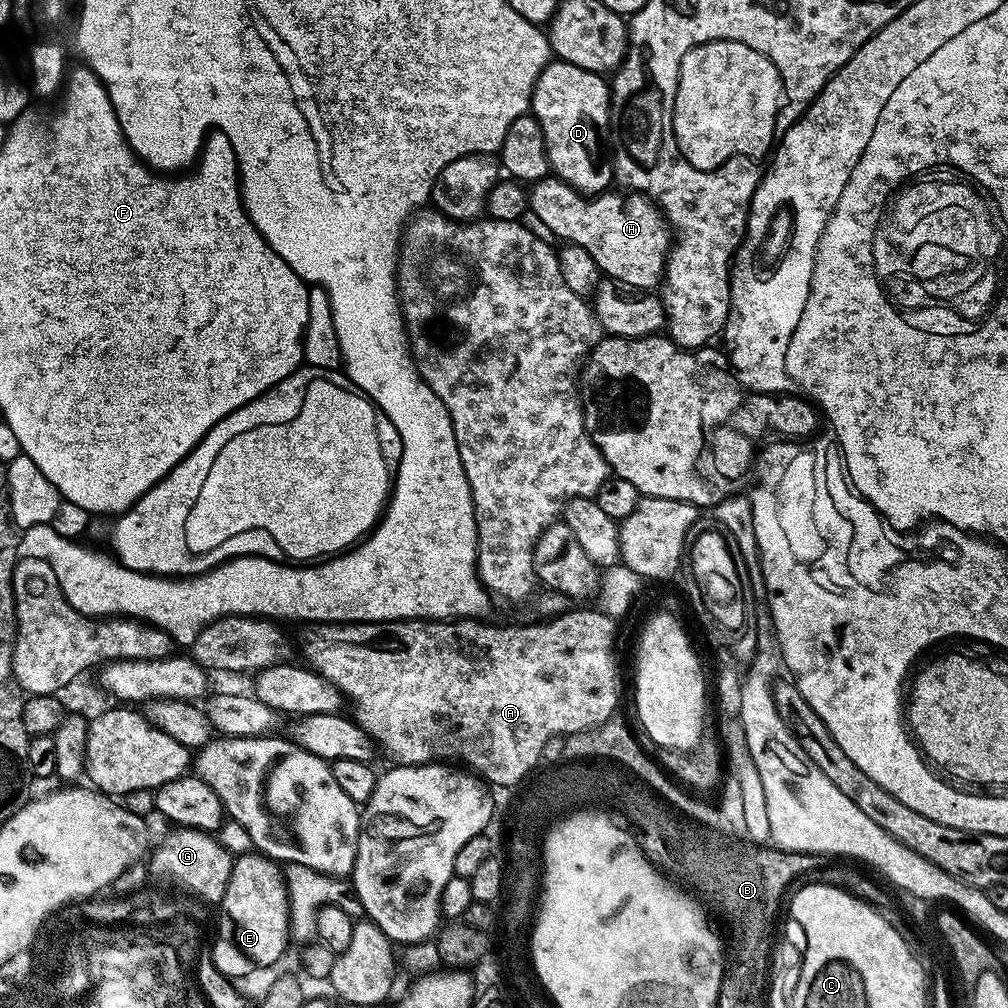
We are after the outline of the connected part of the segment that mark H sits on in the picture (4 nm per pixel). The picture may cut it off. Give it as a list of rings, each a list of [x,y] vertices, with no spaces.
[[[554,174],[533,183],[527,195],[531,215],[536,215],[537,222],[545,228],[543,231],[553,232],[564,244],[582,246],[605,277],[641,290],[652,290],[663,281],[668,250],[674,240],[663,212],[648,196],[631,190],[609,190],[586,196]]]

